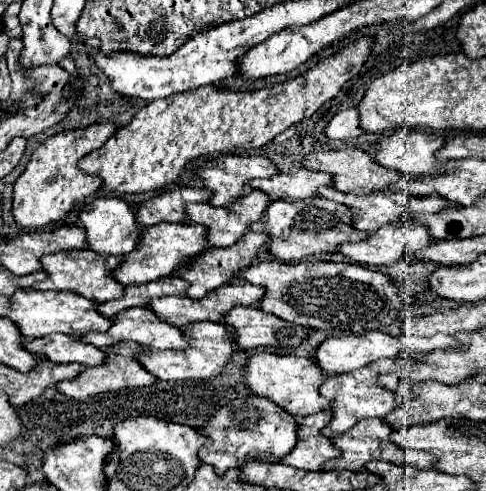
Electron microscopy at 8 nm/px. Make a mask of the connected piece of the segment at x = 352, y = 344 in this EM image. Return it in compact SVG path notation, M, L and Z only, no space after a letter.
M368 331L364 335L344 335L344 337L334 337L334 339L326 339L318 349L316 349L316 359L320 363L320 367L326 373L348 373L348 371L356 371L380 357L396 357L400 351L414 351L414 353L428 353L428 351L436 351L436 349L448 349L448 347L460 347L460 343L452 337L452 335L434 335L434 337L392 337L380 331Z

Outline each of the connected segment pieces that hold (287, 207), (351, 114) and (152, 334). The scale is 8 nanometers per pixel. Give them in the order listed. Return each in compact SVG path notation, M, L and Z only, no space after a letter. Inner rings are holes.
M312 197L304 201L284 201L276 199L264 211L264 217L252 225L252 231L268 233L272 241L268 243L268 251L286 261L300 263L318 253L334 253L342 243L356 243L368 239L366 231L358 231L352 227L356 211L346 207L344 203L328 201L324 197Z
M346 109L334 115L334 119L324 127L324 135L328 139L354 139L362 135L362 127L358 123L358 111Z
M130 307L130 309L124 309L120 311L116 317L114 317L116 325L112 325L112 329L104 331L104 333L88 333L84 335L84 341L104 349L104 347L112 347L120 341L136 341L144 347L152 347L152 349L188 349L190 347L190 341L188 337L182 333L180 327L160 319L152 309L148 307Z

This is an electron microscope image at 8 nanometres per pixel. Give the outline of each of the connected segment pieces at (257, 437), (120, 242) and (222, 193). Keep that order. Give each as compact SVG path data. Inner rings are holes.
M240 397L224 405L224 409L220 409L202 429L202 433L212 439L212 447L200 449L200 459L212 465L218 475L224 475L228 469L234 467L242 469L252 459L276 463L282 461L296 447L296 429L296 417L274 405L274 401L270 401L268 397Z
M100 197L96 199L88 209L80 213L78 223L86 229L88 233L88 247L96 253L104 255L126 255L132 249L136 249L140 241L140 223L136 219L136 207L126 203L124 199L118 197Z
M220 155L206 161L198 169L206 187L214 191L212 205L228 207L236 199L246 195L246 185L254 177L278 175L278 167L268 157L240 157L240 155Z

